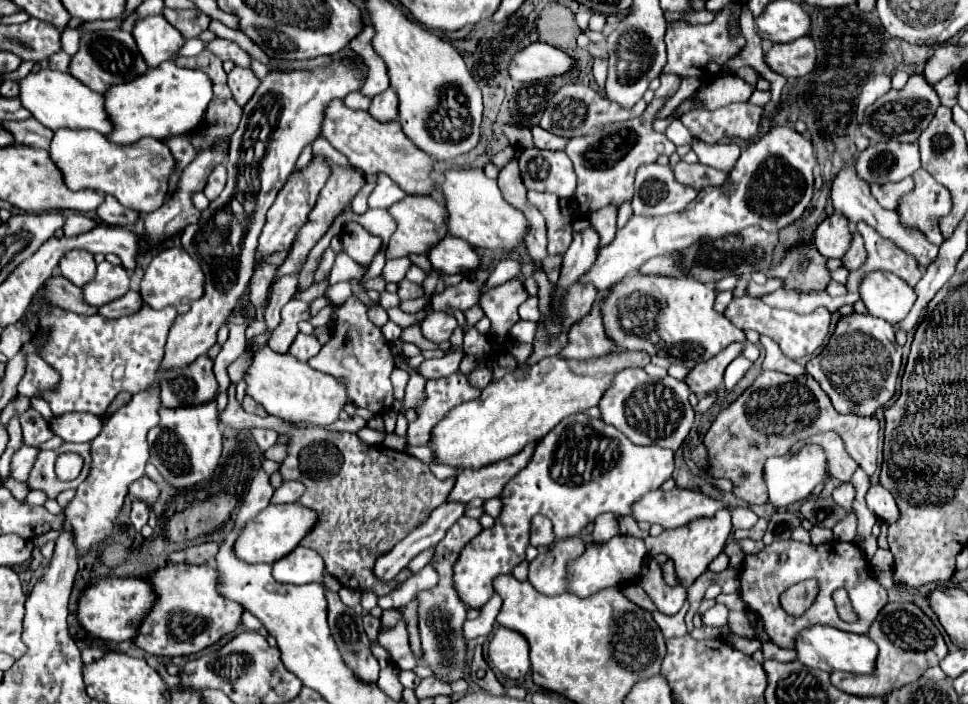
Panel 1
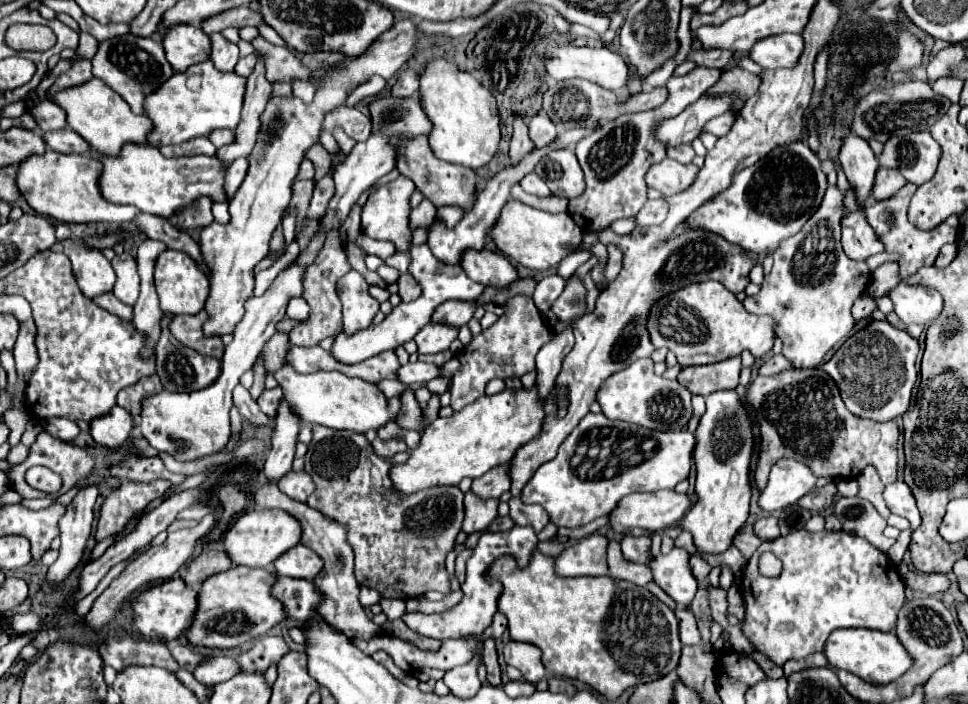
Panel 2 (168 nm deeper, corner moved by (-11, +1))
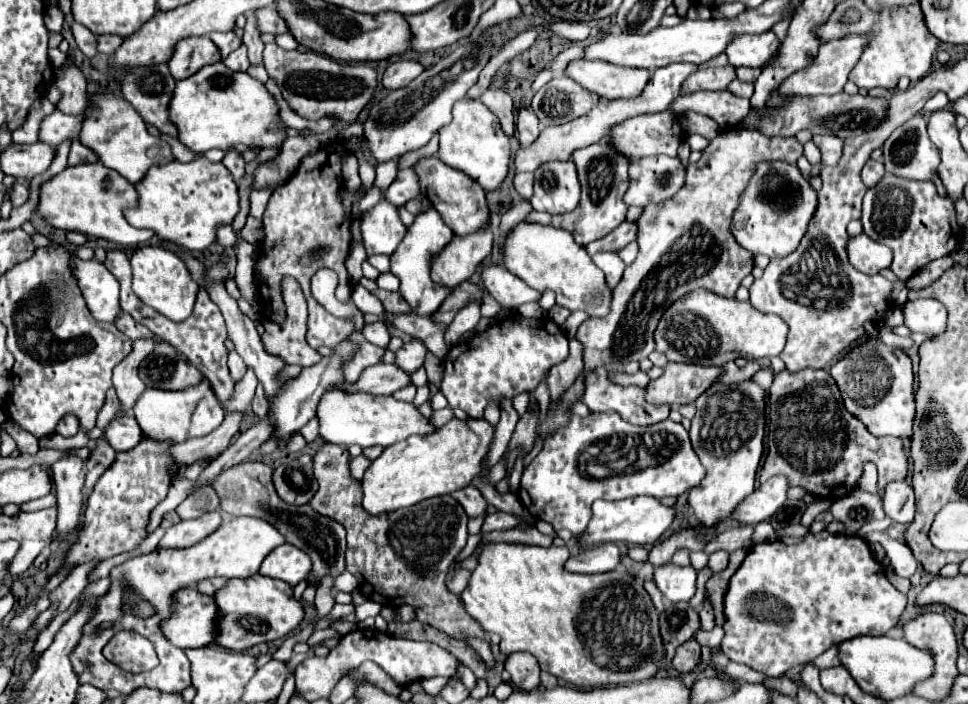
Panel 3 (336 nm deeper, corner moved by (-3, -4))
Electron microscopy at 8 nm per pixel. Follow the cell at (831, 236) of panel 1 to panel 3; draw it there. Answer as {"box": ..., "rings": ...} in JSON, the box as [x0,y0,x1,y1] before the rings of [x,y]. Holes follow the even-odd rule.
{"box":[849,234,893,274],"rings":[[[865,234],[857,236],[857,238],[851,238],[849,240],[849,258],[851,258],[851,264],[863,272],[863,274],[879,274],[881,270],[887,270],[891,266],[891,260],[893,260],[893,254],[887,246],[867,238]]]}

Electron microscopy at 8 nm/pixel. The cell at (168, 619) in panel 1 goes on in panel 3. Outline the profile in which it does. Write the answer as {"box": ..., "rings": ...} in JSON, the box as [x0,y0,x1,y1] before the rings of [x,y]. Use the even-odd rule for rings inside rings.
{"box":[215,574,303,650],"rings":[[[253,574],[251,578],[233,578],[215,594],[219,606],[219,638],[217,644],[229,650],[247,650],[261,642],[273,642],[295,630],[303,618],[303,602],[293,596],[293,588],[275,578]]]}

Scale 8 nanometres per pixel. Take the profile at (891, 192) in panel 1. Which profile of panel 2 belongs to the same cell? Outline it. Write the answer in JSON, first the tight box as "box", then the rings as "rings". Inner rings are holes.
{"box":[873,169,907,201],"rings":[[[879,169],[877,177],[875,177],[875,185],[873,185],[873,199],[875,201],[885,201],[895,197],[895,193],[905,185],[907,181],[895,173],[893,169]]]}

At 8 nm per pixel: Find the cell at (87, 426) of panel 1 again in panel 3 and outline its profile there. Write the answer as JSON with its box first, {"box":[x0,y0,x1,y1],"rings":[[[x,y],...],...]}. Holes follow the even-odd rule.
{"box":[105,414,143,450],"rings":[[[129,414],[127,418],[115,418],[109,422],[107,430],[105,430],[105,438],[107,442],[117,450],[131,450],[135,448],[141,440],[143,440],[143,430],[141,426],[135,422],[135,416]]]}

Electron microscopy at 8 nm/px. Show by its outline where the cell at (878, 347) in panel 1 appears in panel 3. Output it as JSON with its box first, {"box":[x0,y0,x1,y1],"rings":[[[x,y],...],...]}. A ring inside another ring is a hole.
{"box":[829,338,915,438],"rings":[[[867,338],[861,346],[853,348],[845,358],[829,368],[835,378],[845,408],[867,426],[875,436],[911,438],[915,420],[915,392],[911,360],[905,352],[885,346],[881,340]]]}

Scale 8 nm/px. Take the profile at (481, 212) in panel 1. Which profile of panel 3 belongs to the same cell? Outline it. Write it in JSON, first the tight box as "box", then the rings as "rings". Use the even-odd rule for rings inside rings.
{"box":[503,222,613,318],"rings":[[[521,222],[505,240],[503,264],[509,272],[525,280],[531,288],[539,292],[553,290],[557,296],[557,304],[571,312],[583,310],[589,316],[597,318],[609,314],[613,290],[607,286],[603,272],[593,264],[585,248],[575,244],[567,230]]]}

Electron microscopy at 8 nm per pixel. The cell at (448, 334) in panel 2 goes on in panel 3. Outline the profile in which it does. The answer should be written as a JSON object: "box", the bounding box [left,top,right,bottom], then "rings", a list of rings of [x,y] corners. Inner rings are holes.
{"box":[395,340,427,374],"rings":[[[411,340],[395,352],[395,366],[405,370],[407,374],[413,374],[417,368],[423,366],[425,354],[427,354],[427,348],[423,346],[423,342]]]}

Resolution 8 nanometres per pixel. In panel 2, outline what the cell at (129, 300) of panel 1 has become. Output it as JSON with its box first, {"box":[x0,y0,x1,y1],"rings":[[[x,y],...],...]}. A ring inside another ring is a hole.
{"box":[157,327,221,391],"rings":[[[169,327],[161,329],[161,337],[157,341],[157,375],[167,391],[201,391],[209,387],[217,377],[221,375],[221,359],[207,357],[197,353],[195,349],[189,349],[187,345],[175,341],[173,333],[169,333]]]}

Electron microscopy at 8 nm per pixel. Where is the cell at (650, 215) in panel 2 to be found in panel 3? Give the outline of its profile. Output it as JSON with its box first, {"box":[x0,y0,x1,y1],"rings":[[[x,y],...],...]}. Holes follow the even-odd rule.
{"box":[585,222,635,256],"rings":[[[623,222],[621,226],[617,226],[611,234],[607,234],[605,238],[601,240],[595,240],[591,242],[585,250],[589,256],[597,254],[597,252],[613,252],[617,254],[621,248],[625,248],[629,242],[635,240],[635,224],[631,222]]]}

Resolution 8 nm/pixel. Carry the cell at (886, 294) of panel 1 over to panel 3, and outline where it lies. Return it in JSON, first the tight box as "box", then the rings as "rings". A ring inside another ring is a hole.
{"box":[905,300,947,336],"rings":[[[915,300],[905,304],[905,326],[911,332],[941,336],[947,328],[947,310],[939,300]]]}

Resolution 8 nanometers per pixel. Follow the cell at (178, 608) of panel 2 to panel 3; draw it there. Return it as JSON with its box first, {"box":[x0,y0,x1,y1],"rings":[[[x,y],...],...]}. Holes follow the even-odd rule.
{"box":[163,588,219,648],"rings":[[[197,588],[179,590],[175,614],[163,626],[163,634],[179,648],[205,648],[217,638],[217,620],[219,608],[213,596],[201,594]]]}

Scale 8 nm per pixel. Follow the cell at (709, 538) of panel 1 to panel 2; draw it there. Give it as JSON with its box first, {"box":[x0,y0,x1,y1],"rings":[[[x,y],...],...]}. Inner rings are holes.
{"box":[677,391,753,555],"rings":[[[717,391],[707,397],[707,411],[695,431],[695,467],[699,501],[685,513],[677,527],[693,535],[693,543],[701,555],[725,553],[749,517],[749,459],[753,451],[753,431],[749,407],[735,391]]]}

